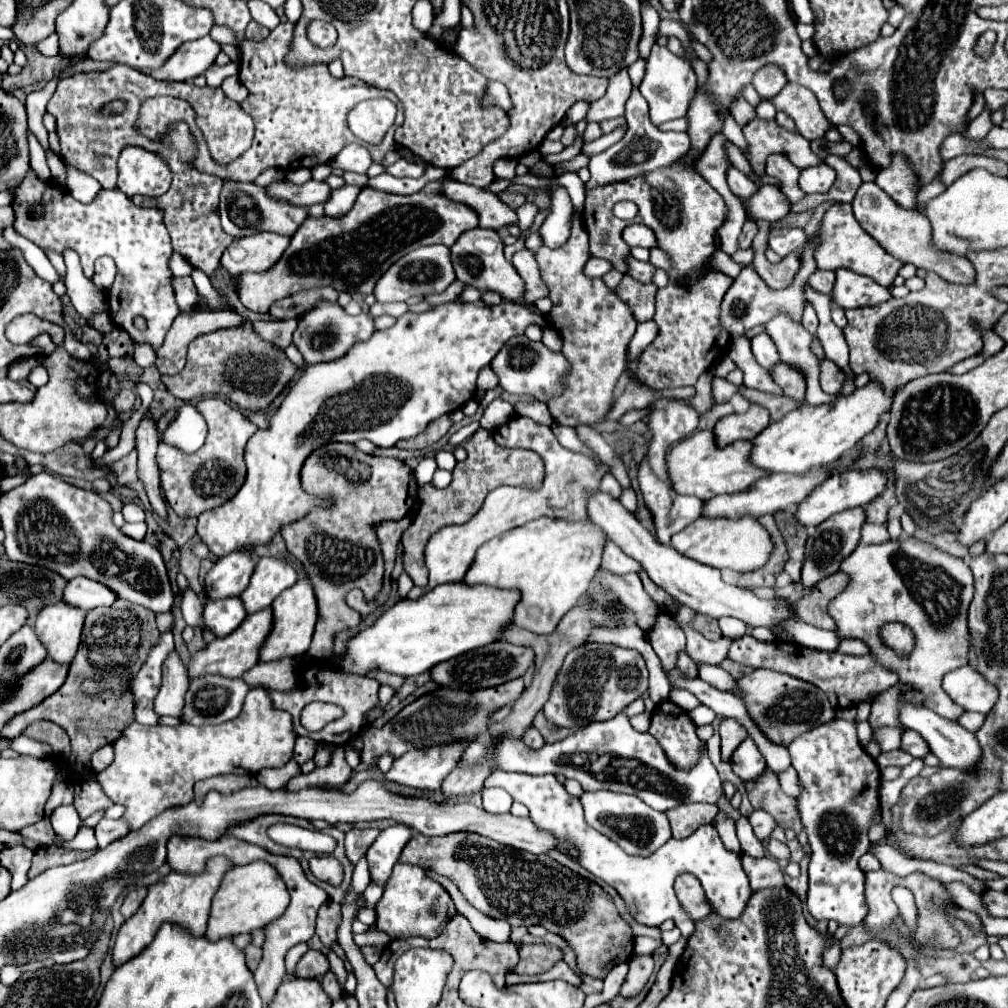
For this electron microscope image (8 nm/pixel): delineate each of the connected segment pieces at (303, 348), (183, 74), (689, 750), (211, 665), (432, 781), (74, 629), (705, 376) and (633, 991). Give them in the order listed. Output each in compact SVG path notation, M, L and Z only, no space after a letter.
M322 299L312 309L308 309L306 313L302 313L298 317L298 327L294 331L294 345L298 347L298 351L302 353L302 357L308 365L326 363L326 361L342 359L356 343L368 341L374 331L376 331L376 327L374 327L372 315L368 315L368 313L348 315L338 303Z
M208 35L180 45L158 69L142 69L142 73L164 81L190 81L202 75L220 53L220 45Z
M662 701L654 709L650 733L658 739L668 761L676 769L694 767L706 749L706 741L698 739L696 725L688 713L672 701Z
M264 609L262 613L248 615L234 633L230 633L224 639L214 639L206 647L198 649L190 657L190 665L188 665L190 679L204 677L204 675L222 675L228 679L242 677L244 671L252 669L258 663L258 649L260 649L262 641L266 639L266 633L270 633L270 621L272 621L272 609Z
M466 743L458 745L440 745L426 751L410 751L398 757L392 769L386 773L388 781L398 785L436 791L444 777L458 765L458 757Z
M66 603L46 605L36 619L36 635L46 647L48 657L60 665L68 665L80 645L80 631L86 611Z
M708 371L702 373L702 377L700 377L698 383L696 383L696 397L690 399L690 403L692 403L700 413L704 413L704 411L708 411L708 409L712 407L712 391L710 391L710 381L712 381L712 377L714 377L714 375L710 375Z
M632 955L628 977L620 989L622 997L632 997L642 991L648 977L652 975L652 955Z

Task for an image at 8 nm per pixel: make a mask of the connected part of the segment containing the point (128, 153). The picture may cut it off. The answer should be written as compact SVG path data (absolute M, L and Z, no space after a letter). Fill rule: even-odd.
M128 145L118 157L118 189L132 195L160 197L170 189L172 171L164 157L144 147Z

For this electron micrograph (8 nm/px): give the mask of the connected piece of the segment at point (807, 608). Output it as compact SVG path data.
M834 573L824 577L822 581L818 581L810 593L806 593L802 599L790 603L790 607L794 609L794 615L814 627L820 629L830 629L834 631L836 625L834 621L826 615L826 605L832 597L836 597L848 583L848 577L844 573Z

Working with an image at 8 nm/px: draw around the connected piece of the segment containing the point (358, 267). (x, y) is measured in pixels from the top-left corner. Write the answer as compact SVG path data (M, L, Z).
M440 181L428 183L422 191L412 193L412 195L390 195L384 191L376 191L372 187L364 187L352 207L352 211L346 217L340 219L306 219L298 231L294 233L288 249L284 255L266 271L262 273L242 273L238 275L238 287L236 295L240 303L252 311L266 313L272 301L282 299L286 295L298 293L302 289L312 289L312 287L322 287L322 285L332 285L338 291L348 291L356 295L370 295L378 283L378 279L386 273L390 265L394 265L400 257L406 253L422 247L422 245L434 245L442 243L446 247L452 247L454 241L460 237L460 233L478 227L478 217L476 213L462 203L454 203L444 197L440 189Z

